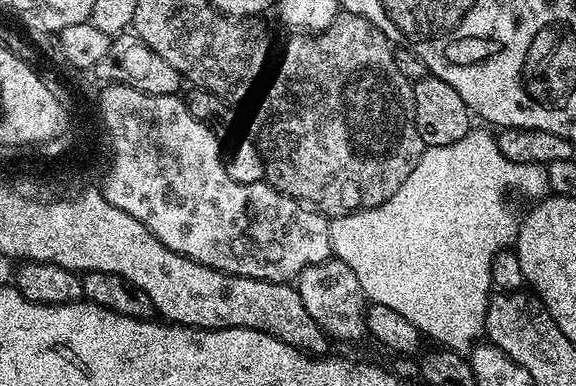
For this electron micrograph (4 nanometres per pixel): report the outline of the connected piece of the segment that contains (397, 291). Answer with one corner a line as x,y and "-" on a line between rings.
473,128
465,137
449,145
427,146
424,154
418,159
414,171
410,171
410,175
406,175
402,187
398,187
398,191
394,191
394,195
390,195
390,199
386,199
386,203
373,209
357,209
355,213
333,217
328,223
328,234
333,254
342,263
346,263
346,267
350,267
350,271
354,271
354,275
358,275
358,283
362,283
364,296
372,305
385,305
391,307
393,311
398,311
398,315
406,315
406,319
410,319
410,323
414,323
414,327
418,327
425,338
433,337
436,340
433,342
437,346
457,351
471,350
474,342
479,338
476,336
481,336
484,333
484,316
488,314
488,298
494,289
491,279
492,261
498,252
507,250
516,240
518,213
512,210
511,203
504,196
507,193
521,193
524,197
540,199
549,192
548,170
545,166
534,163
514,163
510,159
506,159
502,155
502,151
498,151
495,136
491,132
488,134
487,128
484,129

